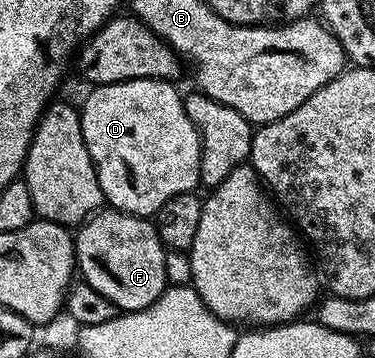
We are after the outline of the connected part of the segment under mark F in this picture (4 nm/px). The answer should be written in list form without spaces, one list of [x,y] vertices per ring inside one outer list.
[[[102,208],[81,223],[75,234],[77,247],[77,265],[80,277],[95,291],[117,306],[118,311],[128,312],[142,310],[167,289],[165,279],[165,255],[167,248],[161,243],[156,225],[149,218],[137,218],[133,214],[125,214],[122,210]]]

